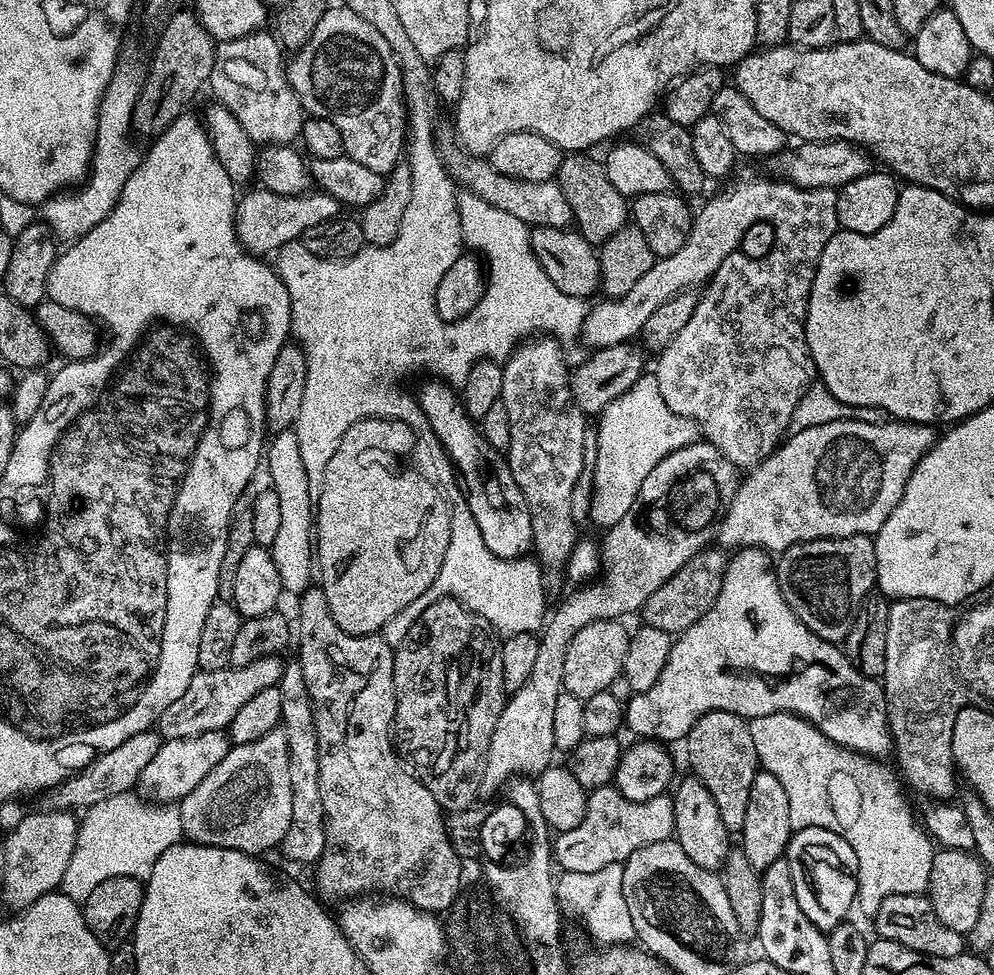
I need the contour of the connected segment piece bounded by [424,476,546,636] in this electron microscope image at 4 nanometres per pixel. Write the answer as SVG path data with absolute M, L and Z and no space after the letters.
M440 476L440 484L452 492L450 504L456 504L456 520L450 520L450 546L446 546L446 558L442 558L442 566L434 582L430 582L424 600L431 602L451 596L474 614L486 618L486 622L490 622L490 626L504 636L523 632L539 633L546 619L545 573L541 565L532 558L503 560L495 556L486 548L486 542L482 542L474 514L470 514L470 506L460 493L460 488L452 488L452 484L448 484L448 476Z

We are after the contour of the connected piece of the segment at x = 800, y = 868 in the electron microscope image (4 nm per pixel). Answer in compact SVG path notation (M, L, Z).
M818 826L797 828L788 840L786 859L794 880L794 894L802 914L827 934L839 924L845 923L846 915L856 902L857 859L854 850L838 834L822 830Z

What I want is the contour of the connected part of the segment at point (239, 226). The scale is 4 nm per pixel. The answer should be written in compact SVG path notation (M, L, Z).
M255 190L239 197L236 206L236 235L241 246L257 257L267 257L280 251L282 246L297 243L314 226L337 219L342 205L330 194L309 190L301 196L283 196L267 190Z

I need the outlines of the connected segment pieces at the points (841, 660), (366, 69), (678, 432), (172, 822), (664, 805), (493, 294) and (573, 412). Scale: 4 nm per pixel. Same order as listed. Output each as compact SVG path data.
M742 548L731 553L726 566L726 574L722 578L722 590L718 590L718 598L714 598L710 610L706 610L706 614L702 614L702 618L698 618L698 622L694 622L694 626L690 626L685 632L679 633L673 639L672 649L666 658L666 666L662 666L662 670L656 673L655 680L651 681L645 688L648 688L645 692L638 693L632 701L627 701L624 704L624 724L636 738L657 742L683 741L694 726L694 722L698 722L698 718L702 718L702 714L707 712L738 714L747 721L762 718L766 714L793 712L794 715L802 716L811 722L819 732L826 734L826 738L830 738L830 742L841 744L843 748L850 748L853 752L863 752L873 758L884 758L887 752L889 755L893 751L892 732L888 728L886 698L881 681L871 676L863 676L852 665L847 652L839 643L823 640L818 634L814 634L814 630L807 628L798 618L798 614L794 614L794 610L790 610L790 606L786 602L786 598L782 598L782 590L778 586L773 557L762 548Z
M345 6L329 7L314 26L310 38L302 47L295 49L293 56L296 57L287 61L286 71L294 94L298 94L300 104L309 117L326 118L326 122L334 122L334 126L338 126L345 156L381 174L391 172L401 163L406 152L406 133L410 128L404 77L400 73L397 56L391 52L387 39L382 38L374 26Z
M645 374L626 390L610 406L599 413L600 425L596 428L596 461L591 461L592 501L588 504L588 516L600 527L607 530L614 526L634 506L646 474L662 462L674 450L682 450L687 444L697 443L701 439L700 428L690 418L674 414L666 406L662 394L656 385L655 375Z
M123 792L85 809L84 818L82 816L79 821L74 854L61 880L60 890L71 900L82 902L95 886L108 878L126 876L147 881L158 858L181 841L183 828L179 807L174 804L146 804L135 793Z
M612 784L588 792L586 814L574 830L559 833L554 840L554 860L560 872L594 874L602 866L623 864L642 846L669 839L675 833L671 795L655 796L644 802L630 802Z
M467 190L457 195L456 201L464 243L473 253L479 254L486 265L486 283L481 296L486 298L486 304L494 310L540 314L540 318L546 320L544 324L552 326L555 332L579 333L589 305L581 297L562 294L562 290L550 282L546 270L542 270L542 262L538 262L532 249L529 225L524 224L522 218L514 218L514 214L498 210L498 206L486 202L486 198L478 198L478 194Z
M539 334L521 342L513 350L512 355L503 361L504 373L500 391L500 400L506 406L506 415L510 418L510 446L506 459L514 474L514 482L518 482L528 503L532 546L539 563L545 569L563 569L576 548L578 533L576 533L576 520L572 517L572 495L576 492L576 483L579 482L580 475L583 472L585 475L586 472L586 460L584 464L586 417L572 401L568 385L570 364L564 361L564 352L560 346L562 346L561 341L555 335Z

